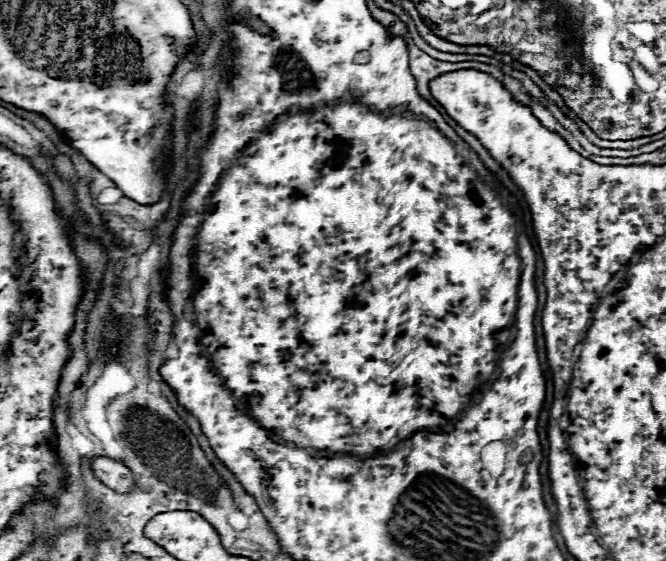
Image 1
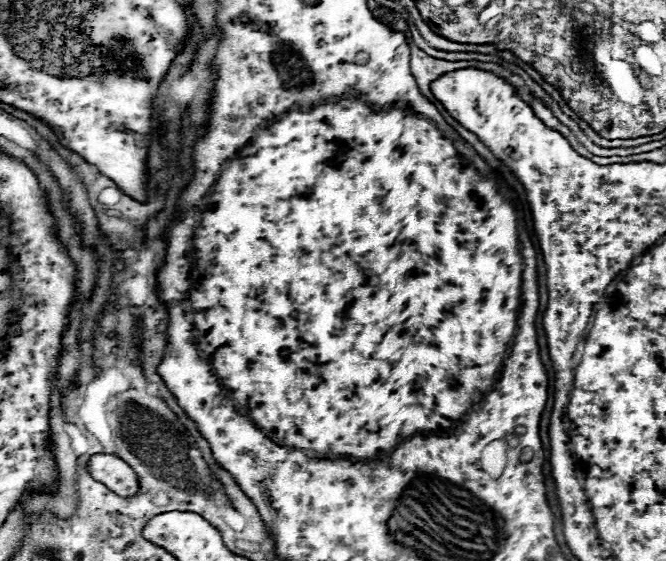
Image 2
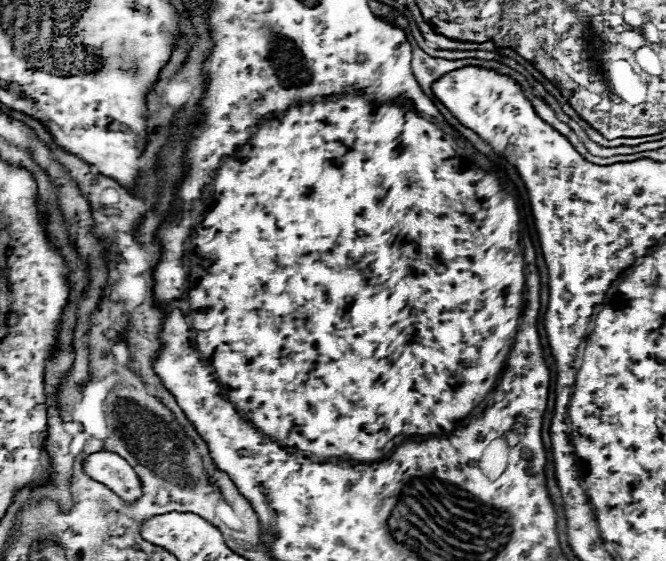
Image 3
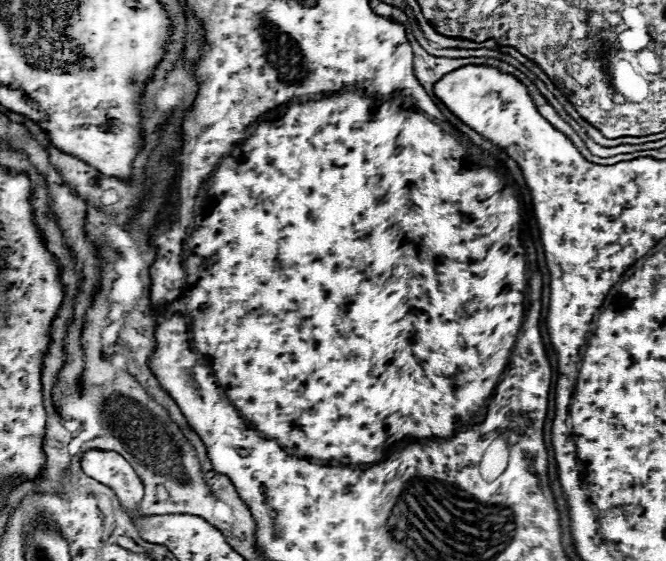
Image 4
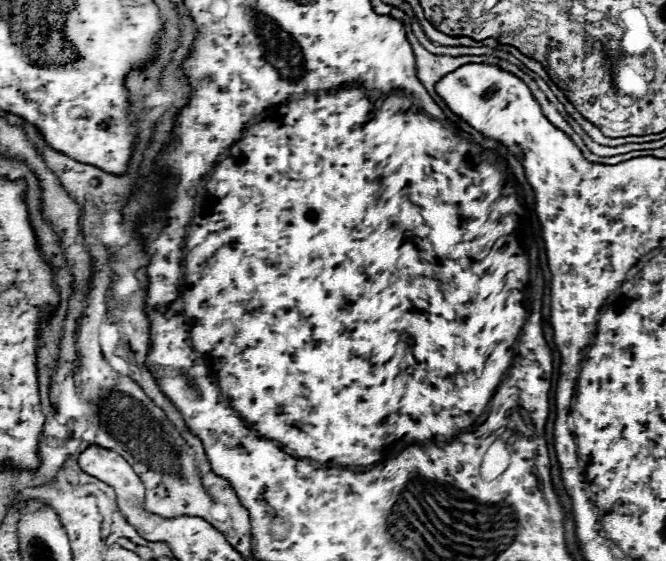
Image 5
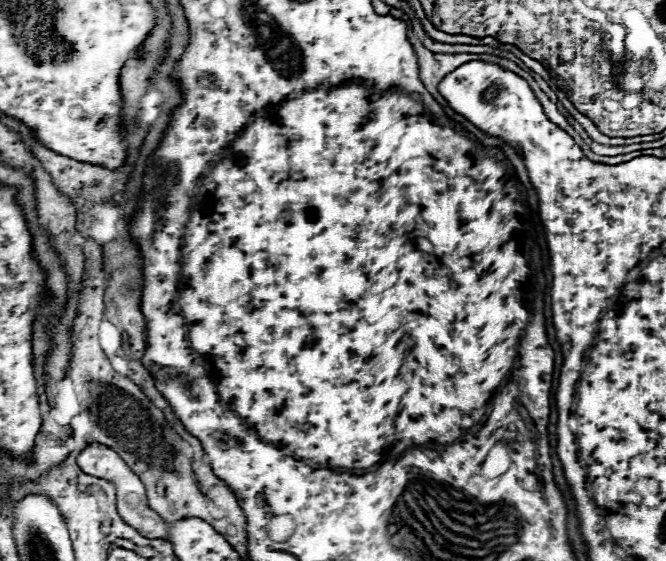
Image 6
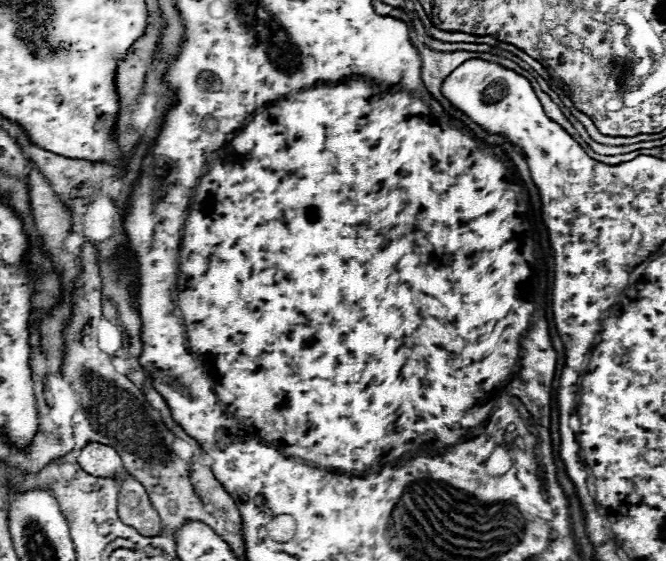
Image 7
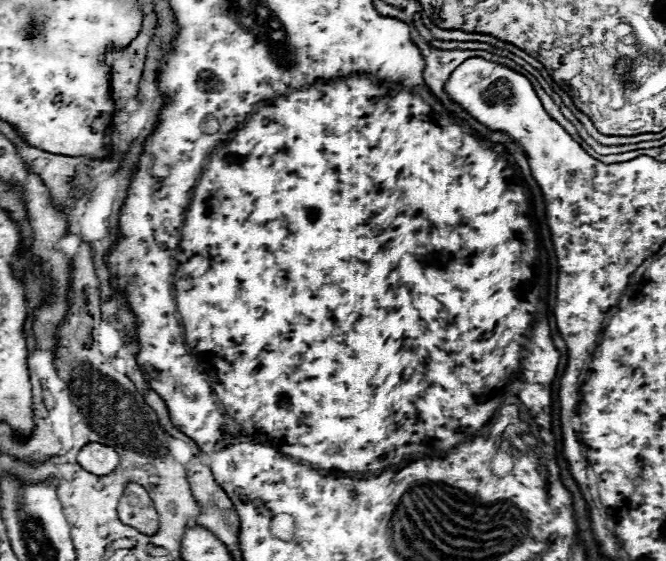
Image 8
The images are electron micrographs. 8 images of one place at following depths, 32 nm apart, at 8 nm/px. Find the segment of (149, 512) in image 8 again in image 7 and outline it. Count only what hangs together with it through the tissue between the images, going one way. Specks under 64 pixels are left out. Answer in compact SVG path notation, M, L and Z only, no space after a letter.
M126 476L126 480L122 482L122 500L118 500L118 516L124 524L136 528L140 534L156 536L162 530L160 518L152 508L144 486L130 476Z

